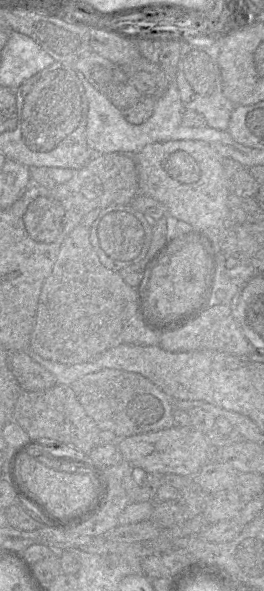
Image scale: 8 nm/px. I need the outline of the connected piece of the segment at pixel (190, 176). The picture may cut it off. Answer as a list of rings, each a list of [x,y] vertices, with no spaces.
[[[171,140],[146,145],[133,155],[139,181],[139,194],[152,197],[167,209],[167,216],[190,224],[193,228],[210,232],[220,231],[228,224],[230,208],[227,199],[230,194],[223,159],[207,142],[201,140]]]

